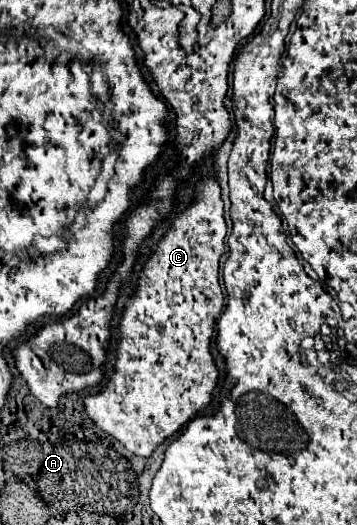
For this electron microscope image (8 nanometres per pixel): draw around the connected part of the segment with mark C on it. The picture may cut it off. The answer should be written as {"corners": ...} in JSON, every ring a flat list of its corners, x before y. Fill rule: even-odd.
{"corners":[[209,176,197,184,195,202,173,220,171,230,163,236,155,256,149,258,139,276,137,290,129,300,119,326,123,342,117,346,115,374,109,378,103,392,85,396,87,416,137,456,151,456,161,442,179,432,181,426,211,402,219,372,209,346,215,322,225,306,219,286,219,258,225,254,225,234,227,226,223,218,221,188,217,178]]}

